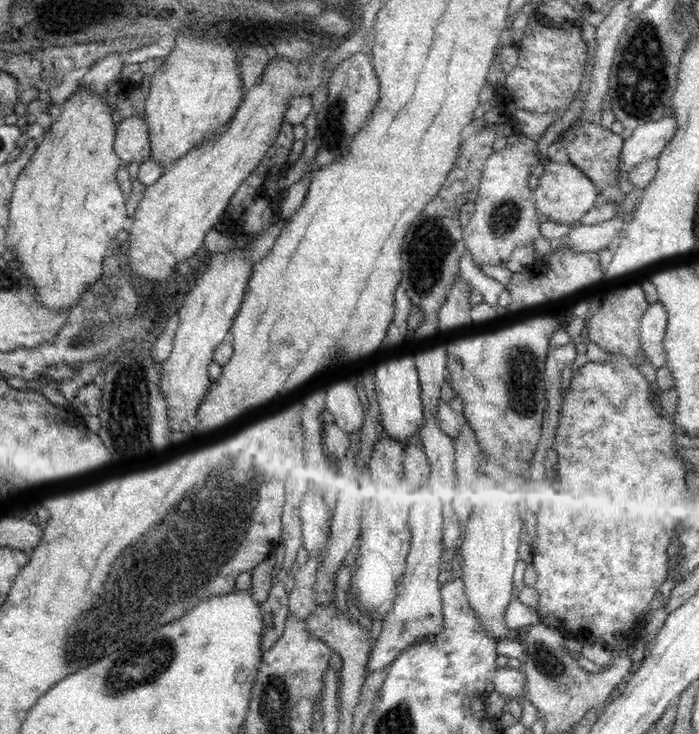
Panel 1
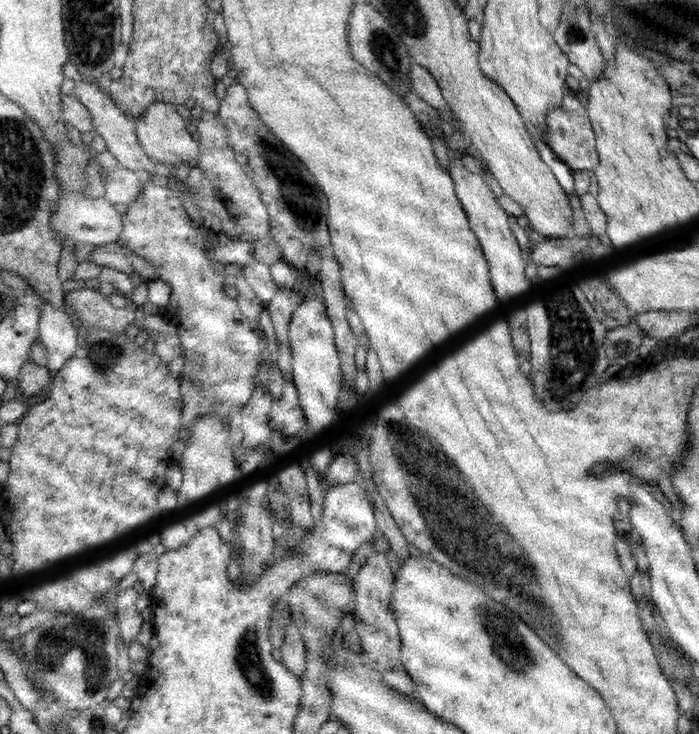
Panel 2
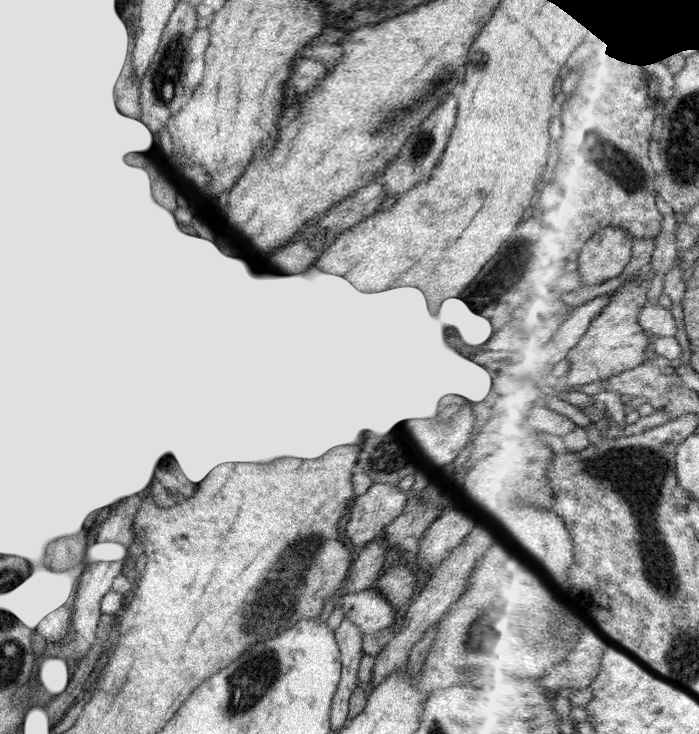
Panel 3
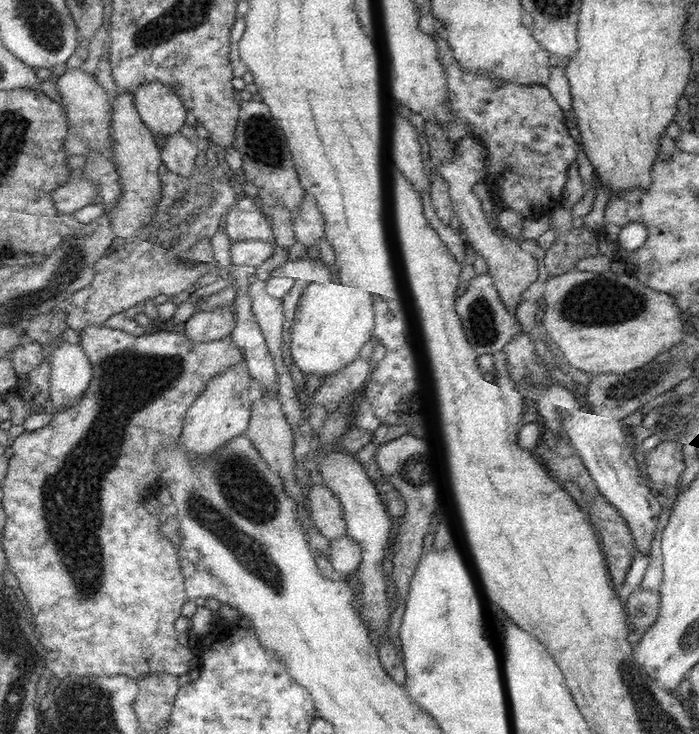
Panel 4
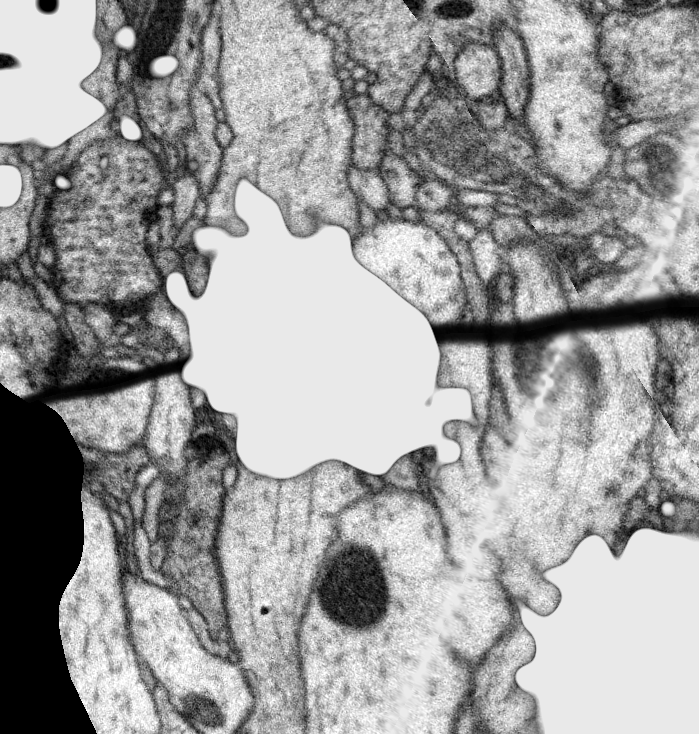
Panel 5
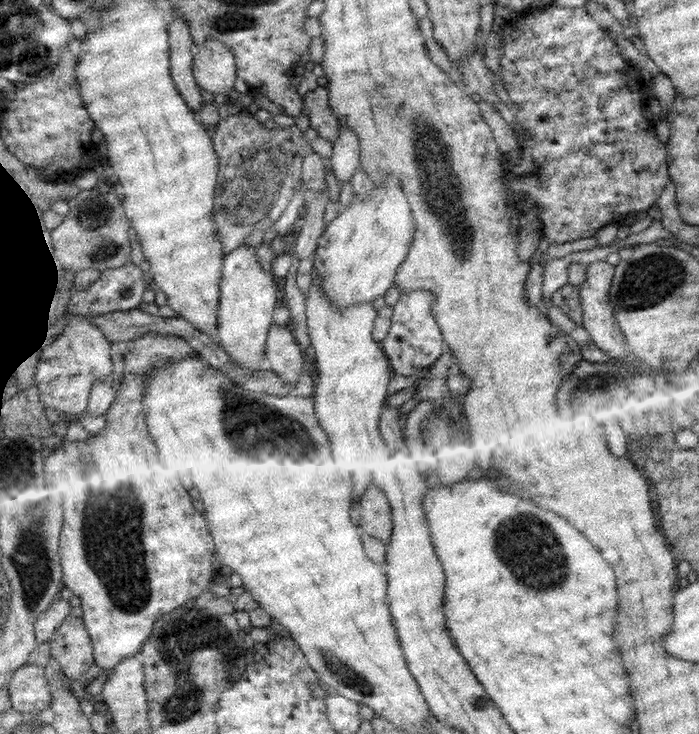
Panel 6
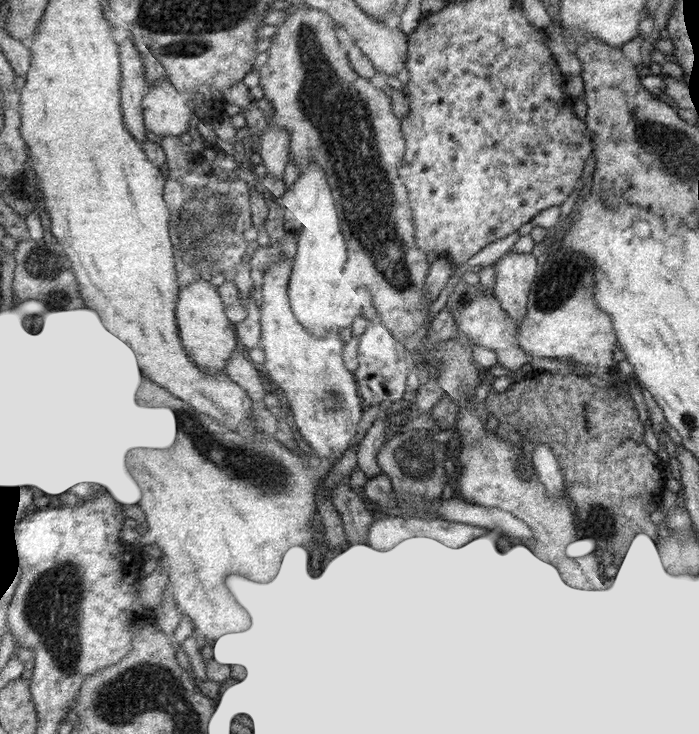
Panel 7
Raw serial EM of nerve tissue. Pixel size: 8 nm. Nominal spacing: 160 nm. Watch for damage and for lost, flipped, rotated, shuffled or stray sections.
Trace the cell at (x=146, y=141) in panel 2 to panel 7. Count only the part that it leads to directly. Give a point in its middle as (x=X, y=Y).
(x=167, y=112)

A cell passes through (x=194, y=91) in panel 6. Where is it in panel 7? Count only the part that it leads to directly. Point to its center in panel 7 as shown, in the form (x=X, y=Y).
(x=135, y=85)

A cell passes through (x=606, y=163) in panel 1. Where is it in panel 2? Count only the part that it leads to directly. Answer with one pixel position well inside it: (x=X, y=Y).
(x=170, y=54)

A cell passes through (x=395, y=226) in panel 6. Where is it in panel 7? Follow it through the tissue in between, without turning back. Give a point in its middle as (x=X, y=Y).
(x=328, y=286)

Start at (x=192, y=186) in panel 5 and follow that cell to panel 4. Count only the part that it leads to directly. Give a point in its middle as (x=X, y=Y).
(x=513, y=272)

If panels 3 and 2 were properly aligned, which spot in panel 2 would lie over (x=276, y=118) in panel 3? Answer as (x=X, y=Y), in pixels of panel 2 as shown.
(x=477, y=21)

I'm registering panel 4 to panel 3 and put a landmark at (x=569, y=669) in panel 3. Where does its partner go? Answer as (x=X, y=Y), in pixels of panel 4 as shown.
(x=198, y=573)

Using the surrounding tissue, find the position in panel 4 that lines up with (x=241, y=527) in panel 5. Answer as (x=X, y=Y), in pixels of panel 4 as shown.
(x=541, y=513)

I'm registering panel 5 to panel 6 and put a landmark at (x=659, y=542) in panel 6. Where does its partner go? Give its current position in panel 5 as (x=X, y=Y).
(x=240, y=603)

